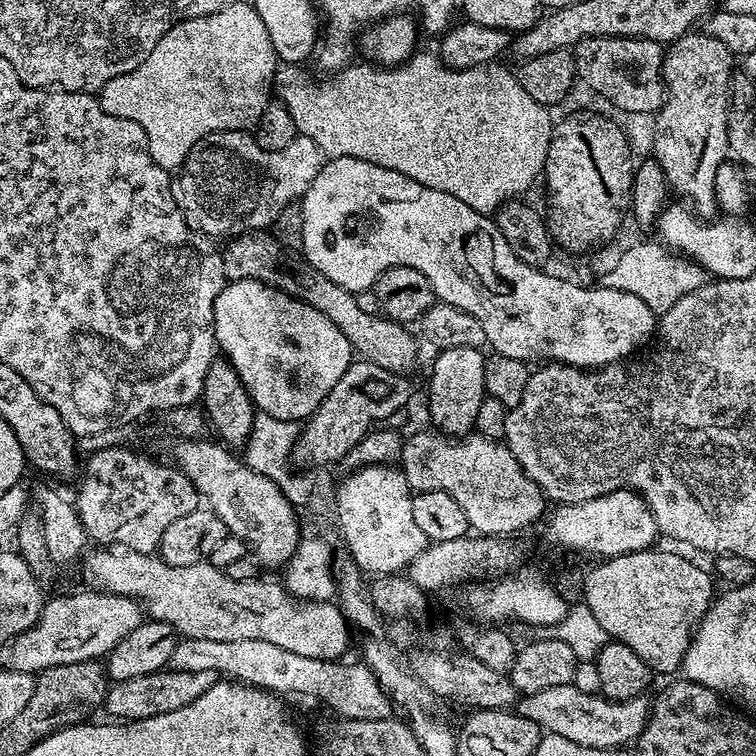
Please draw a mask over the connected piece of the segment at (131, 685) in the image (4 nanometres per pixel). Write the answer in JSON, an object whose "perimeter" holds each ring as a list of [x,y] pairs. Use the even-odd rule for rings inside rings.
{"perimeter":[[[214,670],[155,672],[138,678],[117,680],[104,696],[103,711],[108,711],[113,721],[145,720],[158,714],[170,714],[170,710],[180,710],[219,683],[220,674]]]}

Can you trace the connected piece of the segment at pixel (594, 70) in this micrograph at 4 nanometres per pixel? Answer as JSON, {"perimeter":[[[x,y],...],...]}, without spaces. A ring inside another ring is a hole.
{"perimeter":[[[595,36],[574,45],[576,75],[589,92],[609,100],[620,112],[655,114],[664,105],[665,45],[634,36]]]}

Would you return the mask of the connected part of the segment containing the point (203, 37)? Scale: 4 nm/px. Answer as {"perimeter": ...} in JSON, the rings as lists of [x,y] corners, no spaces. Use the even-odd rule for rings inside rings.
{"perimeter":[[[228,2],[225,3],[223,8],[219,8],[218,11],[209,16],[182,20],[179,24],[174,25],[160,39],[158,46],[154,46],[154,50],[150,50],[150,54],[146,54],[146,58],[134,70],[130,70],[126,74],[118,74],[118,78],[110,78],[110,82],[106,82],[106,86],[100,88],[98,99],[102,110],[106,110],[106,114],[114,114],[118,118],[130,118],[134,122],[138,122],[138,126],[142,126],[142,130],[146,130],[146,142],[154,162],[158,162],[158,166],[163,168],[175,170],[190,154],[192,147],[202,138],[206,138],[215,132],[238,132],[255,129],[270,102],[270,93],[274,88],[273,80],[277,67],[278,57],[270,42],[270,34],[266,34],[266,26],[262,26],[262,18],[258,18],[258,14],[252,8],[251,3],[232,4],[232,2]]]}

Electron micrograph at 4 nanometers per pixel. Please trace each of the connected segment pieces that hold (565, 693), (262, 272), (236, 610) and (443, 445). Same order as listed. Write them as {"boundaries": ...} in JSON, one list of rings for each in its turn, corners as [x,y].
{"boundaries":[[[[570,683],[521,695],[514,708],[519,715],[530,718],[530,722],[537,724],[547,735],[570,738],[570,742],[578,742],[578,746],[623,749],[624,744],[635,742],[648,725],[650,700],[647,695],[607,700],[602,695],[585,694]]],[[[243,231],[233,235],[228,242],[222,248],[225,281],[257,280],[272,288],[281,288],[289,296],[306,302],[306,306],[314,306],[314,310],[326,314],[326,318],[330,318],[330,322],[334,322],[334,326],[346,334],[346,342],[350,342],[353,353],[361,360],[374,362],[378,370],[400,374],[415,362],[416,340],[405,325],[383,314],[365,314],[355,302],[356,293],[334,282],[332,277],[318,274],[318,270],[310,266],[307,259],[291,260],[288,257],[291,255],[272,237],[271,231]]],[[[96,548],[96,551],[89,551],[83,562],[82,578],[87,583],[89,589],[104,593],[114,593],[119,596],[129,596],[133,600],[141,603],[145,613],[153,620],[166,621],[168,625],[174,626],[174,630],[183,639],[190,638],[210,638],[214,642],[238,642],[241,638],[258,638],[258,642],[274,642],[274,646],[282,646],[282,650],[290,650],[290,654],[302,654],[306,658],[318,658],[319,660],[340,660],[343,652],[348,648],[348,631],[350,625],[348,619],[344,616],[344,611],[340,609],[339,603],[326,600],[299,600],[291,595],[283,583],[275,584],[272,580],[235,580],[224,573],[224,569],[215,568],[214,565],[207,562],[195,564],[194,566],[170,566],[159,555],[146,552],[130,551],[121,548]]],[[[439,431],[416,432],[404,440],[404,450],[400,455],[398,467],[406,474],[406,482],[413,493],[426,490],[442,490],[462,506],[466,513],[469,529],[481,536],[512,536],[520,534],[523,528],[528,528],[540,515],[543,517],[546,497],[540,485],[534,483],[525,474],[522,466],[514,458],[507,444],[500,440],[488,440],[479,434],[469,434],[459,438],[445,436]]]]}

